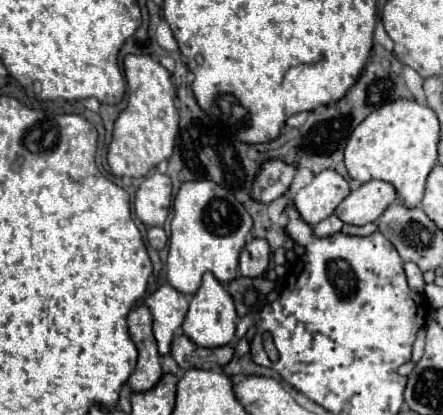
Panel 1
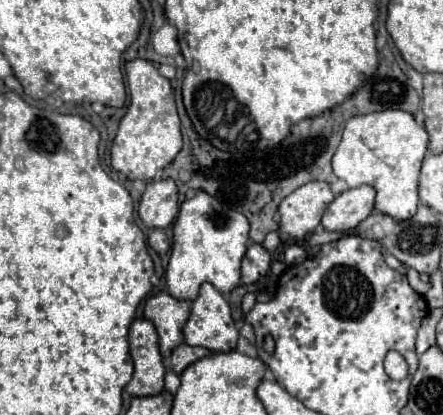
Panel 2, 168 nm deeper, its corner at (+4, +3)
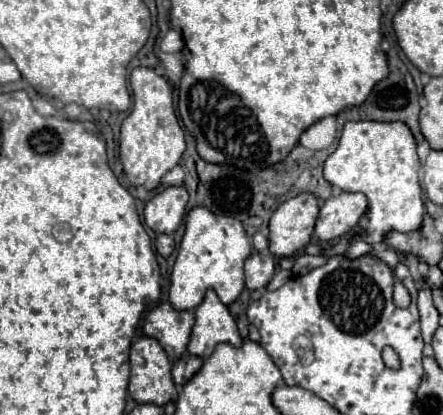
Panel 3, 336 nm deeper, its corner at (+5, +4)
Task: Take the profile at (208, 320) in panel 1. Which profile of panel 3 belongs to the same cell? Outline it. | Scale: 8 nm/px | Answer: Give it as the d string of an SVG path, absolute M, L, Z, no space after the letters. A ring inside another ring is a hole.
M209 290L205 300L195 308L195 326L187 352L197 354L199 358L209 358L215 346L223 342L235 348L243 344L227 306L221 304L213 290Z

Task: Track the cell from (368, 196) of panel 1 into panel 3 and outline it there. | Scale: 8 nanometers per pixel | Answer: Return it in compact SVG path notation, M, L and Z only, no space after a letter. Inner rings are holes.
M343 192L339 196L329 198L319 210L319 218L315 224L315 236L321 242L343 238L357 226L365 210L367 210L365 194Z

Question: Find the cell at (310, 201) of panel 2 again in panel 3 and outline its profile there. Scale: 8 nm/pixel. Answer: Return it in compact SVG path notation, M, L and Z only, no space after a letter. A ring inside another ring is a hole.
M303 192L283 202L269 220L269 254L289 258L301 252L313 236L319 200Z

